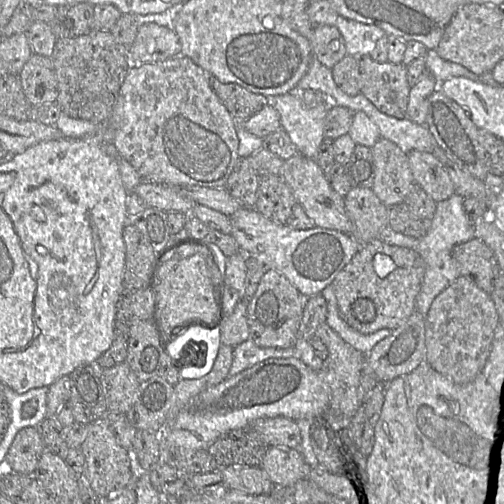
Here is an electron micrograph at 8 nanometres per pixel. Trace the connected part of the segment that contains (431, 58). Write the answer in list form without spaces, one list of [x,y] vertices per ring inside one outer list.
[[[436,49],[428,50],[424,58],[427,71],[432,74],[438,84],[453,77],[466,77],[492,86],[501,86],[491,77],[490,73],[478,76],[460,64],[442,59]]]

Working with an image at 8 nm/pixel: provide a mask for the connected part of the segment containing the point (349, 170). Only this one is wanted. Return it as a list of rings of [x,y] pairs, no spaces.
[[[356,144],[344,170],[352,188],[372,188],[375,167],[371,148]]]

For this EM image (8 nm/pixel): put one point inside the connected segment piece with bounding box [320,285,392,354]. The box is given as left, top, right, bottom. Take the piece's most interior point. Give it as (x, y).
(364, 343)

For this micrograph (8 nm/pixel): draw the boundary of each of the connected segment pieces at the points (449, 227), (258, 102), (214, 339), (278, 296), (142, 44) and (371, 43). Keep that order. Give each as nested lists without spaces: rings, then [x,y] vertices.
[[[454,194],[446,200],[437,202],[435,213],[428,221],[427,233],[422,238],[413,238],[392,230],[388,230],[382,238],[387,244],[412,249],[423,258],[426,270],[416,298],[416,310],[425,316],[434,299],[460,276],[451,255],[453,247],[475,238],[474,222],[467,217],[463,201],[462,196]]]
[[[209,76],[212,89],[238,124],[255,115],[268,103],[269,98],[254,93],[236,83],[222,83],[215,76]]]
[[[194,326],[168,343],[165,349],[173,360],[181,357],[185,347],[186,355],[199,357],[198,364],[183,364],[179,369],[179,378],[189,380],[201,378],[212,370],[221,344],[220,328],[206,329]]]
[[[273,269],[266,270],[248,301],[249,338],[263,348],[293,348],[306,299],[284,275]]]
[[[155,22],[141,25],[129,47],[134,65],[160,62],[181,55],[178,35],[169,26]]]
[[[338,16],[335,26],[342,34],[346,52],[351,56],[370,55],[377,41],[387,36],[378,26]]]

